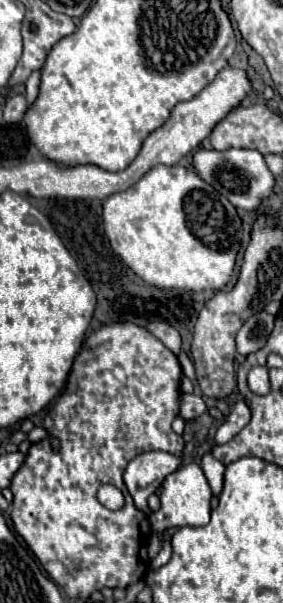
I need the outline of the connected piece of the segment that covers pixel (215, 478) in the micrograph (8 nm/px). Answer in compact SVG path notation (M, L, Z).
M207 452L201 458L201 468L205 472L205 478L207 478L209 486L211 486L211 492L215 496L219 496L221 494L221 488L223 488L223 472L225 472L225 466Z

